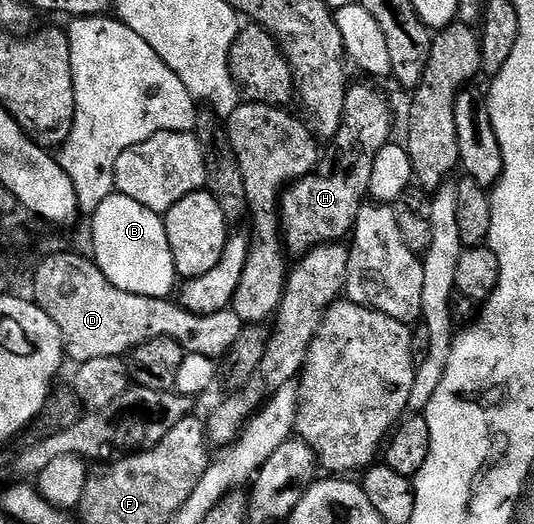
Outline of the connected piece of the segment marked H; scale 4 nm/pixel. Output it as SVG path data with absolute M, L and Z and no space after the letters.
M353 83L344 99L344 117L340 120L340 128L334 139L327 145L321 155L320 162L309 176L295 181L284 189L280 198L280 227L287 255L292 258L305 256L311 248L320 244L340 242L352 231L356 215L361 204L368 196L370 170L374 164L376 152L382 150L390 142L392 132L392 112L384 105L384 96L380 92L367 92L362 85Z

